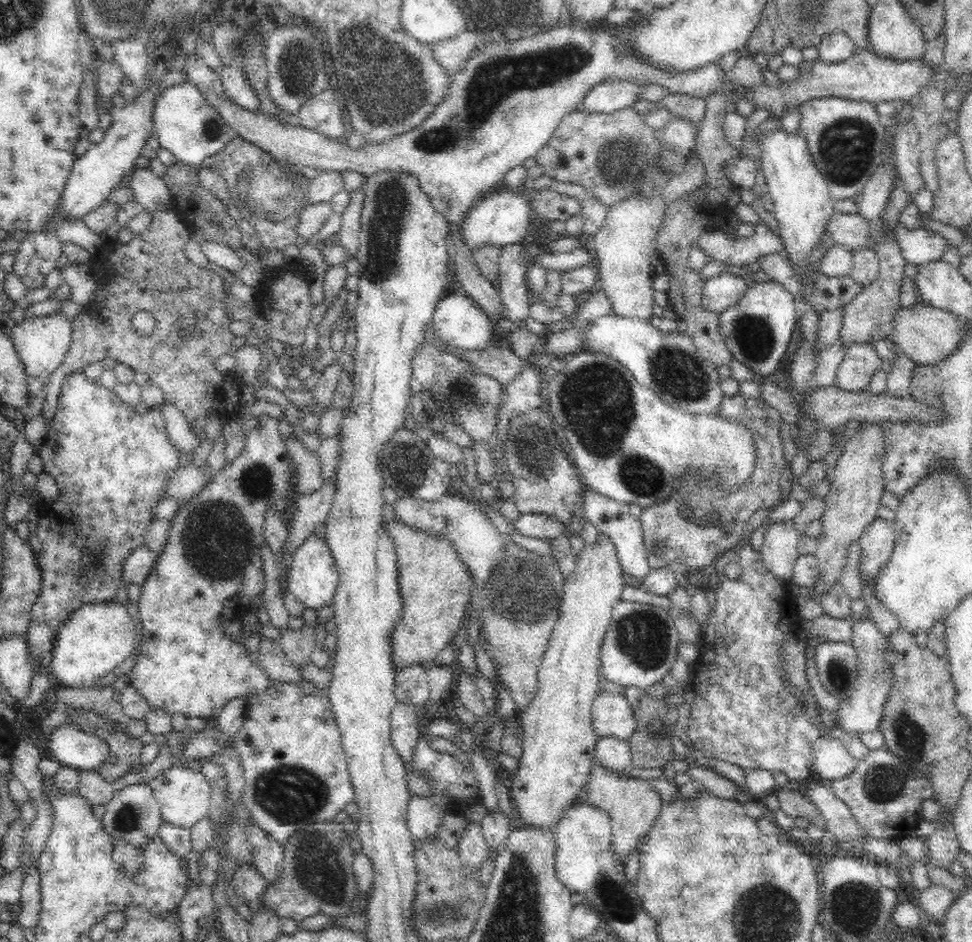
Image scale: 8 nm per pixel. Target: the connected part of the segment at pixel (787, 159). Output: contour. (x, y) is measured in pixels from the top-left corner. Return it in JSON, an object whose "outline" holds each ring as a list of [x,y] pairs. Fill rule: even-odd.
{"outline":[[[780,126],[762,134],[758,143],[761,152],[759,169],[765,176],[768,194],[774,203],[778,233],[786,245],[785,256],[800,271],[816,271],[816,268],[804,265],[802,258],[806,258],[823,238],[826,223],[834,213],[835,201],[830,196],[829,186],[808,150],[808,140],[800,132],[788,132]]]}

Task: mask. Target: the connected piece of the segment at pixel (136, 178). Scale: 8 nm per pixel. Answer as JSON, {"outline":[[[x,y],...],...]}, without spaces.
{"outline":[[[135,168],[130,174],[130,186],[135,200],[148,211],[162,211],[171,202],[171,192],[162,178],[152,173],[149,168]]]}

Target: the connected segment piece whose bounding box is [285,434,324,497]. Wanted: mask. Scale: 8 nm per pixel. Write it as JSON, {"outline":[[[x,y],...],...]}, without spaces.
{"outline":[[[292,434],[285,439],[285,447],[287,450],[298,480],[296,480],[296,494],[305,497],[307,494],[314,492],[324,482],[324,474],[322,474],[322,460],[316,451],[310,451],[304,443],[302,437],[295,437]]]}

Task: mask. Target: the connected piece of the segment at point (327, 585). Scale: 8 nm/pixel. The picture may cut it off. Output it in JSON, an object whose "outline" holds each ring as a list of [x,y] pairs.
{"outline":[[[311,535],[303,542],[292,556],[290,572],[288,574],[289,592],[294,600],[300,603],[304,610],[318,612],[322,608],[330,607],[339,581],[339,574],[325,541],[320,541]]]}

